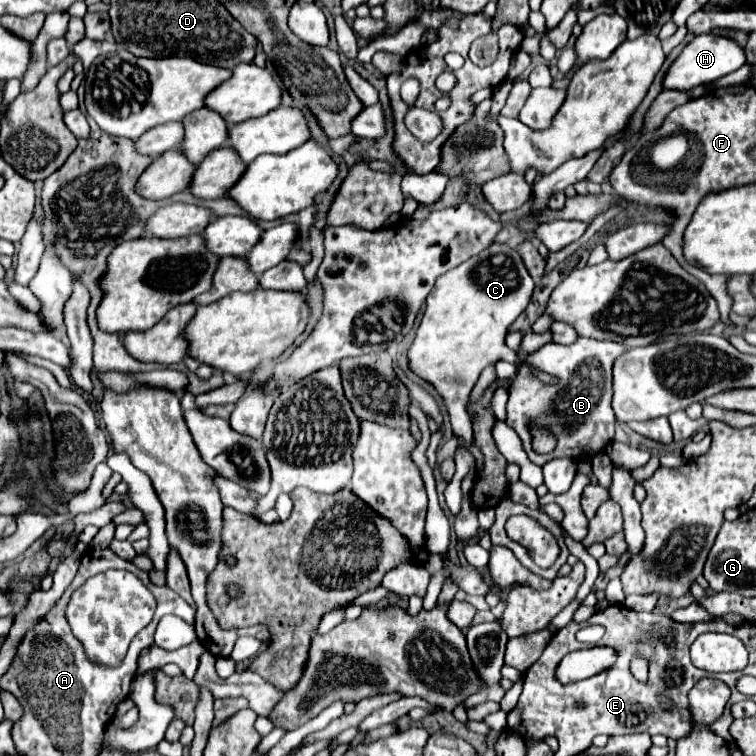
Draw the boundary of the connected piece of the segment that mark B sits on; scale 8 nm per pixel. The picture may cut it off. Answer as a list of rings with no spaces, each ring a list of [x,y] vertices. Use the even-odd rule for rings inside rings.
[[[578,337],[578,341],[574,341],[574,345],[558,345],[558,343],[548,343],[544,345],[542,349],[538,349],[536,353],[528,355],[528,361],[534,363],[538,369],[546,371],[546,373],[552,373],[556,377],[560,377],[560,383],[554,385],[554,387],[548,387],[548,385],[542,385],[538,379],[532,379],[532,373],[526,369],[526,367],[520,367],[518,375],[514,377],[514,383],[510,387],[510,399],[508,399],[508,427],[512,427],[518,437],[522,439],[522,445],[524,445],[524,451],[526,455],[530,457],[532,463],[536,465],[544,465],[548,463],[550,459],[556,459],[556,457],[580,457],[582,453],[594,453],[594,451],[602,451],[612,439],[614,439],[614,411],[610,407],[612,403],[612,365],[614,361],[626,351],[626,347],[622,343],[614,343],[614,341],[598,341],[598,339],[586,339],[586,337]],[[536,417],[540,419],[542,423],[550,425],[558,437],[558,445],[556,449],[550,453],[550,455],[536,455],[532,451],[532,435],[530,431],[526,429],[528,421]]]

